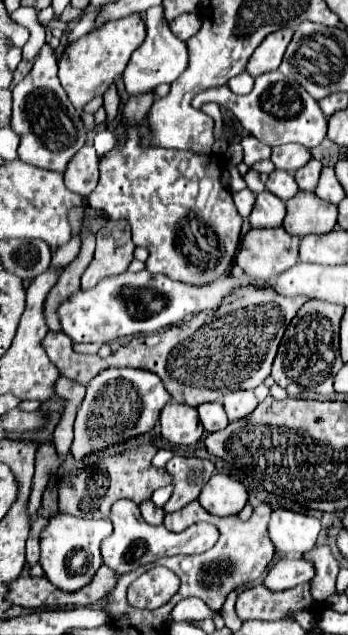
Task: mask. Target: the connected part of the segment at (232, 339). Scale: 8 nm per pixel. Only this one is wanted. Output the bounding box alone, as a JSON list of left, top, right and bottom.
[43,286,307,406]

